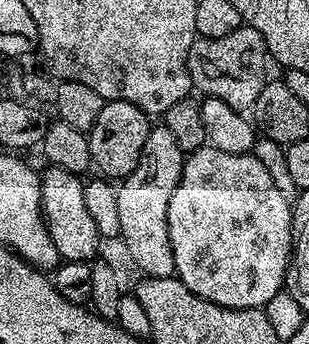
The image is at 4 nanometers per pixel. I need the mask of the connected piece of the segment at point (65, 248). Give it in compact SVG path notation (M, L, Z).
M46 166L44 170L40 172L41 216L45 218L51 241L55 241L58 256L67 263L89 263L96 260L101 231L97 228L97 219L93 216L92 209L89 208L89 199L85 196L84 185L81 184L82 176L67 173L67 169L58 167Z

